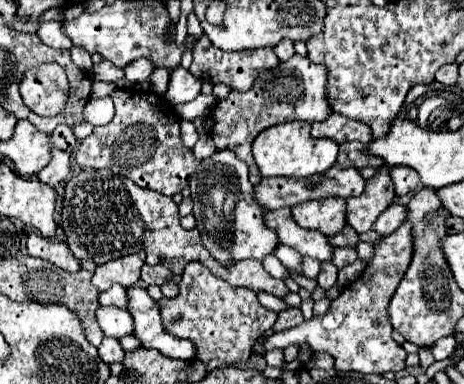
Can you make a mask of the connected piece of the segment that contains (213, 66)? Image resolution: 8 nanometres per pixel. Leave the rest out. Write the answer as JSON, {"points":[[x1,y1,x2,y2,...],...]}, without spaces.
{"points":[[202,35,196,43,194,43,194,61,190,65,190,73,198,79,204,79,212,85,216,83,228,83,232,89,238,91,248,91,258,75,260,69,270,69,278,65,278,57,274,55,274,49,260,49,260,51,238,51,238,53,230,53,230,51,222,51,218,47,214,47,210,43,210,39,206,39,206,35]]}

